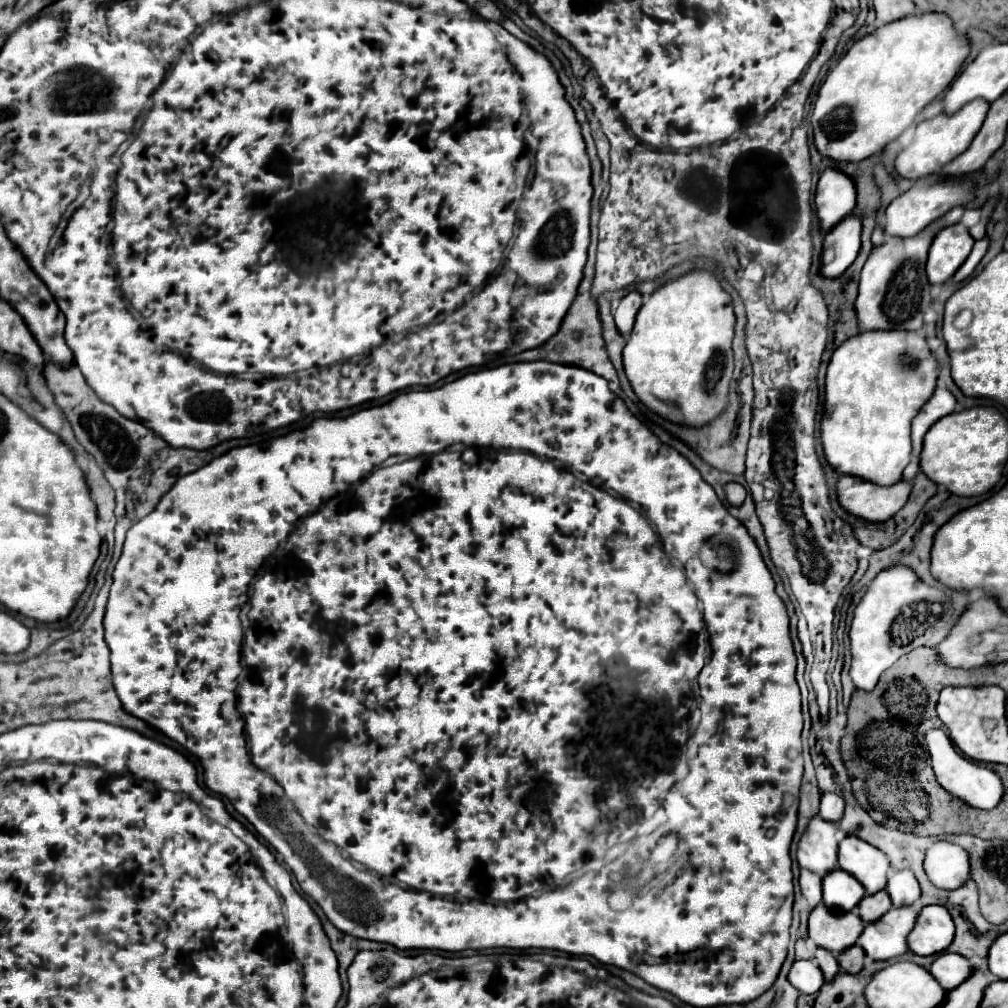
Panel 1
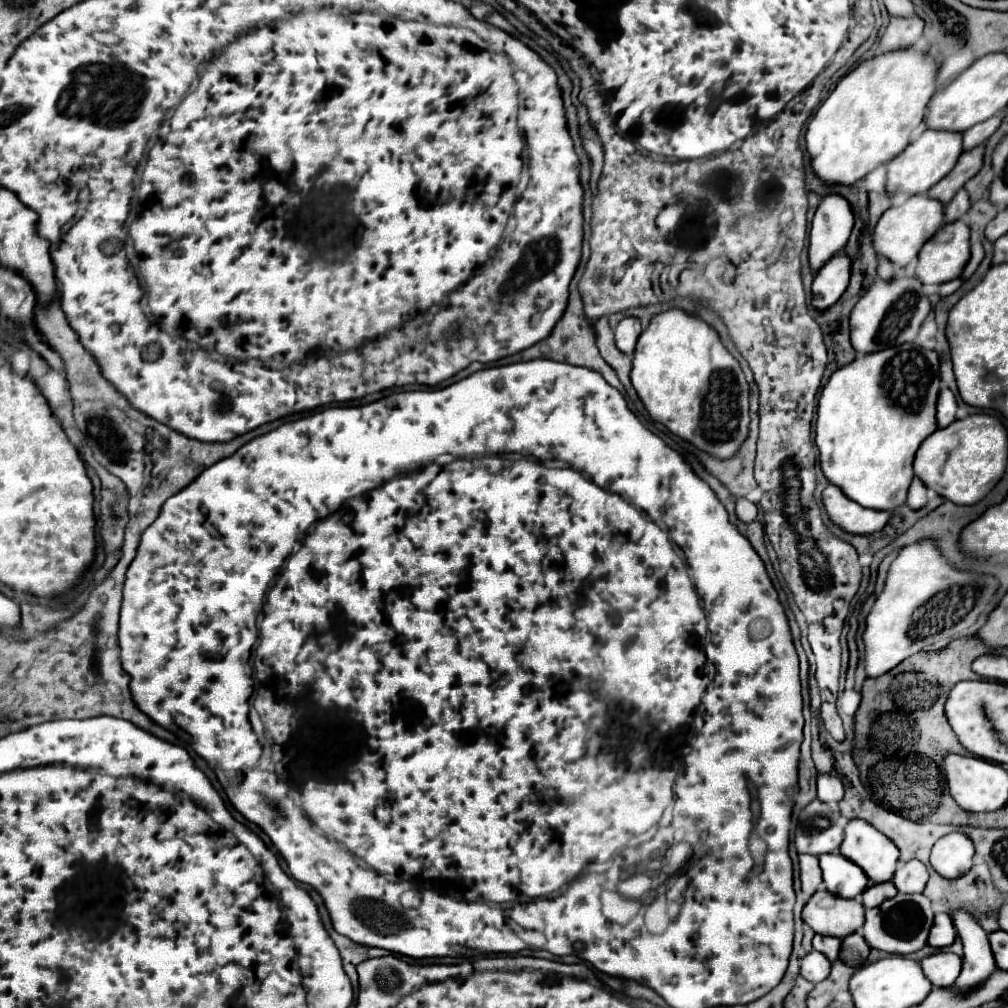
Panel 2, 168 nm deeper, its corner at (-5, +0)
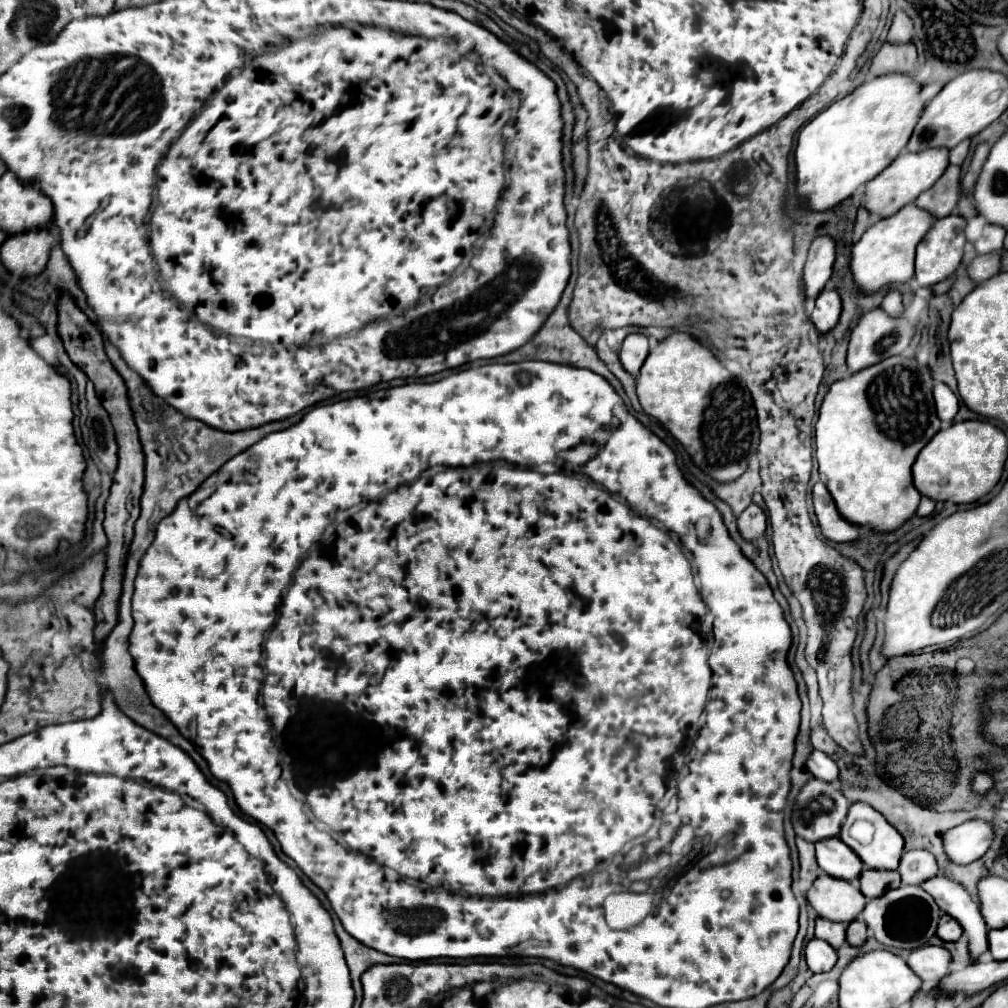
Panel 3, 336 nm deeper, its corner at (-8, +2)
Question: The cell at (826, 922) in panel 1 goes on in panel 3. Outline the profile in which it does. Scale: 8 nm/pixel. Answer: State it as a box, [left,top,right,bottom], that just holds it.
[807,874,867,924]

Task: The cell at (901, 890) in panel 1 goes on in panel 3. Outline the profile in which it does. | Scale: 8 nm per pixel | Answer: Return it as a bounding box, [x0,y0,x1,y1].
[899,850,937,884]

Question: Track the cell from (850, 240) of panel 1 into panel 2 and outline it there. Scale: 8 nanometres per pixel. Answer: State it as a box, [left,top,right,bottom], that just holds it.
[812,252,852,308]

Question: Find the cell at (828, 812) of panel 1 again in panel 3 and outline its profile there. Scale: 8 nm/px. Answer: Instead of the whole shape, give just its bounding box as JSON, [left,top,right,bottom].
[807,750,839,784]

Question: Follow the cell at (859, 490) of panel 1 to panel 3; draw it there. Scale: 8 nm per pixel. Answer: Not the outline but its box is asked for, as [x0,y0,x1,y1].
[811,482,859,542]

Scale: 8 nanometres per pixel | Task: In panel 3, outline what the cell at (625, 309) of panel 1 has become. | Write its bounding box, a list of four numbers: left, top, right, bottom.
[619,334,649,376]

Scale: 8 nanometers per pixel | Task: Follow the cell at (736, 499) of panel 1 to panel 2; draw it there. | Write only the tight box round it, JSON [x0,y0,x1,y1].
[736,498,758,522]

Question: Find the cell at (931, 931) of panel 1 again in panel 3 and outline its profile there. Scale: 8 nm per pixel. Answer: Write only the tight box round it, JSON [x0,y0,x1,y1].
[937,914,963,942]

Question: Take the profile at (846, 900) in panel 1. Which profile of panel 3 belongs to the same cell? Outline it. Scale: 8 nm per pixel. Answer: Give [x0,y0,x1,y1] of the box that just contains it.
[815,838,863,880]

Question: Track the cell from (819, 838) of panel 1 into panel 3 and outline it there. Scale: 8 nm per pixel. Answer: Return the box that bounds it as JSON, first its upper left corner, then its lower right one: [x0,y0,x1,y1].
[791,778,849,842]

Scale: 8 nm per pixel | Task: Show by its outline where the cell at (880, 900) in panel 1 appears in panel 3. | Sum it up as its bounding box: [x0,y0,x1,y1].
[859,868,901,898]

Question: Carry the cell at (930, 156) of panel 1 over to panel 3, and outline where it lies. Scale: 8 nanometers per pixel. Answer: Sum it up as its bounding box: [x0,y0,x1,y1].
[865,150,949,218]

